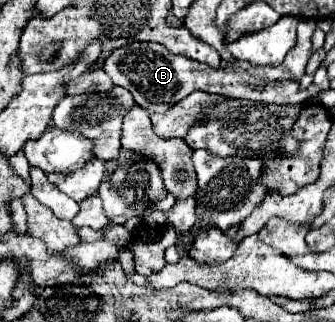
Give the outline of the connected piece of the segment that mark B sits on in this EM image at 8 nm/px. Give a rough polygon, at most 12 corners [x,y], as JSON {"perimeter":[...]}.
{"perimeter":[[133,41],[103,69],[149,113],[197,89],[233,99],[305,103],[317,85],[251,89],[223,69]]}

